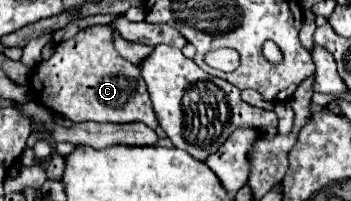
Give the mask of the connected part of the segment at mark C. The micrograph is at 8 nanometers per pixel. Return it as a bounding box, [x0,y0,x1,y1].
[28,25,158,129]

